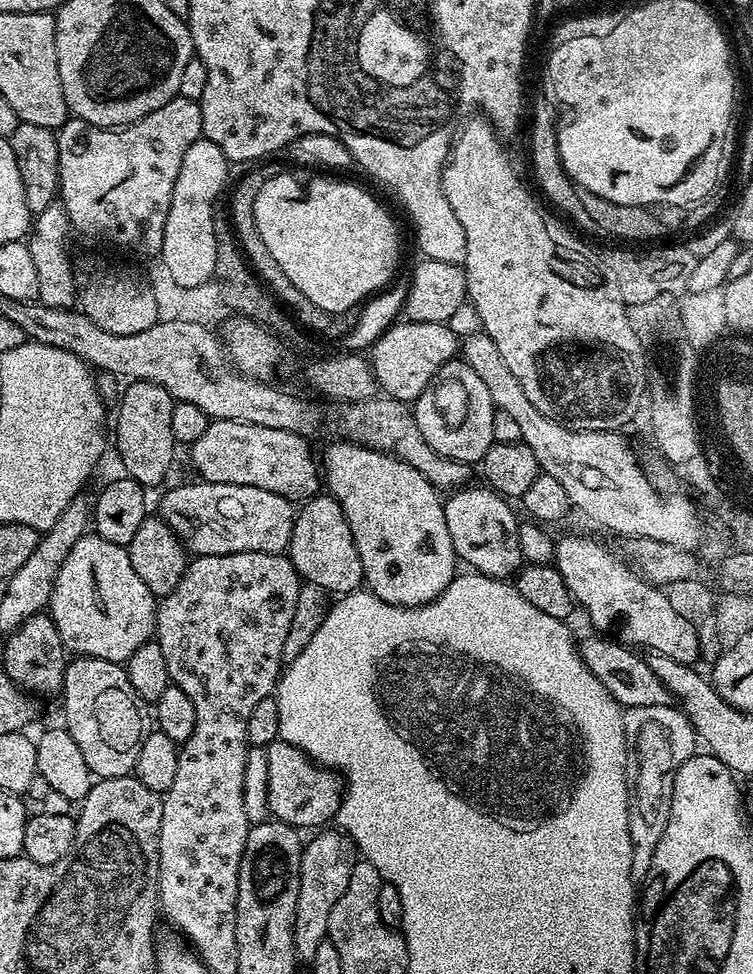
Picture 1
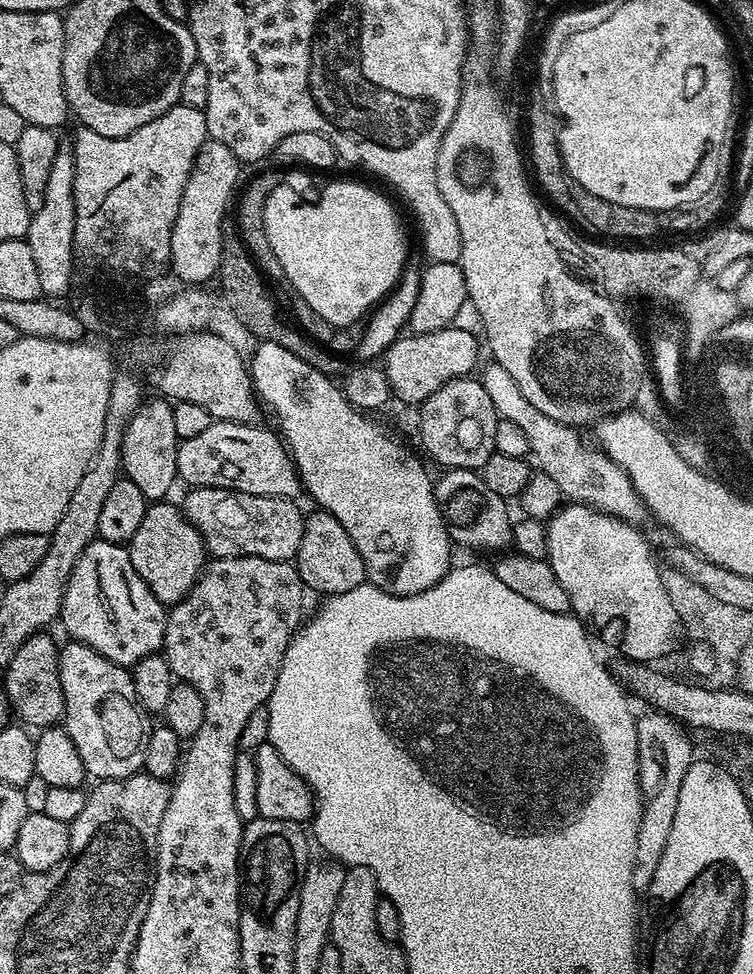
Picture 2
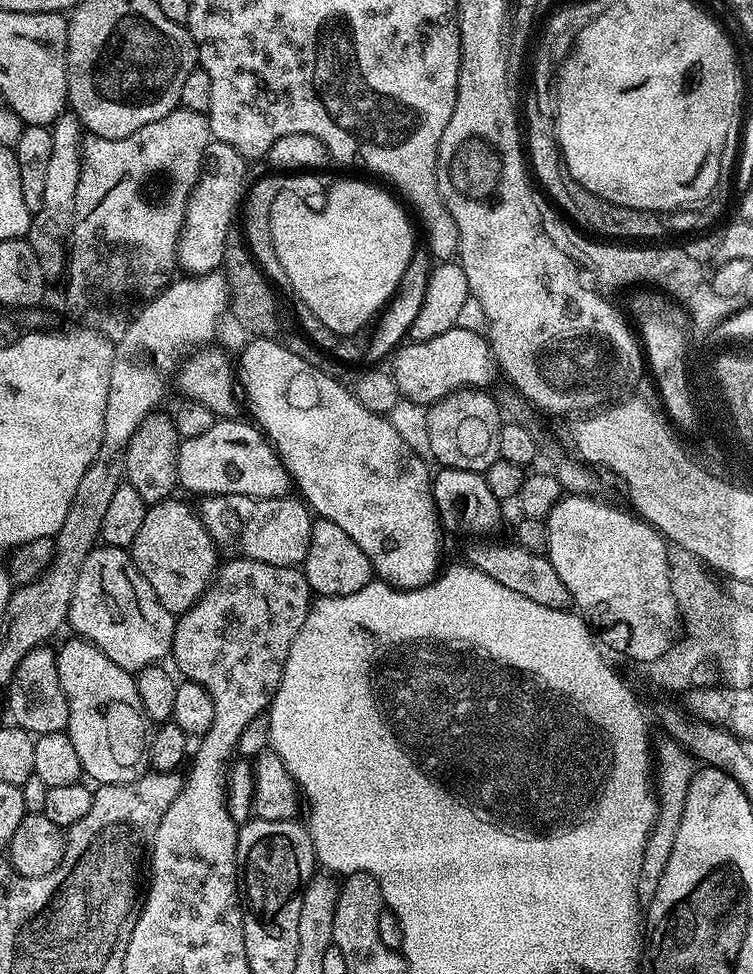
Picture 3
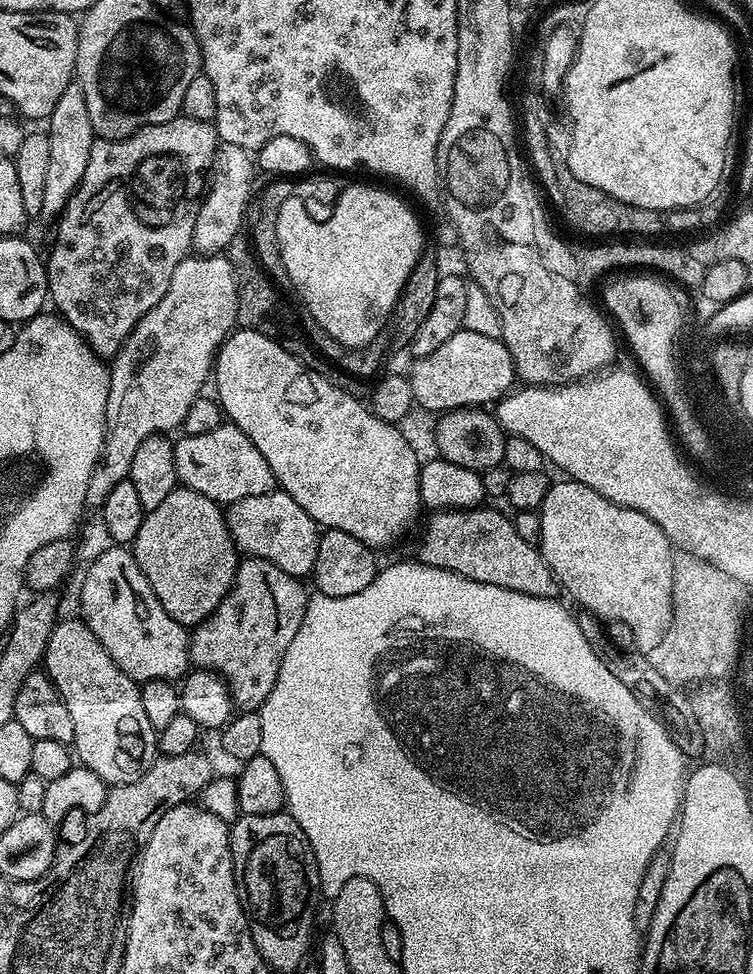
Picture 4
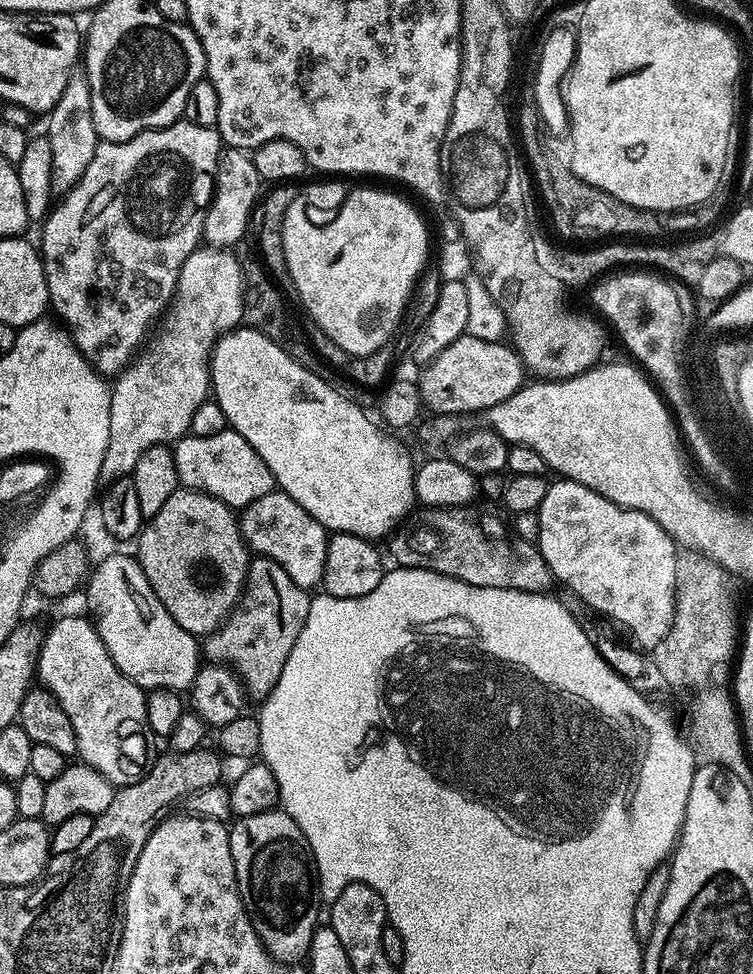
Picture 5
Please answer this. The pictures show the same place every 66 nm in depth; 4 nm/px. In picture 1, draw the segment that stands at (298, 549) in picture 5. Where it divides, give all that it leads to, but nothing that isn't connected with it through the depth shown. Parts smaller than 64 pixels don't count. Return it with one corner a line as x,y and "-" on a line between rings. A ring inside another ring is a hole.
200,480
196,484
180,484
177,488
172,488
160,500
160,509
158,515
161,520
166,522
166,526
170,526
170,530
176,535
181,544
193,557
213,556
214,554
238,554
239,552
279,552
283,553
287,549
292,531
294,530
294,522
296,521
296,512
294,511
293,501
282,498
278,494
270,494
270,490
258,490
258,486
238,486
237,484
215,484
209,480

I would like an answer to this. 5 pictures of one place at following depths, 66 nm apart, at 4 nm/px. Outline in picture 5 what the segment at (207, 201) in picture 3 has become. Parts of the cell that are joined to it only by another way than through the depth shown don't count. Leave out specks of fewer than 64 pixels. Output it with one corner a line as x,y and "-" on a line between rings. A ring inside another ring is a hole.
225,147
220,153
220,165
216,168
216,186
212,201
204,219
205,245
214,248
231,249
248,232
248,223
253,223
254,209
262,196
262,181
254,162
247,151
-
261,187
261,188
260,188
-
253,207
253,208
252,208

